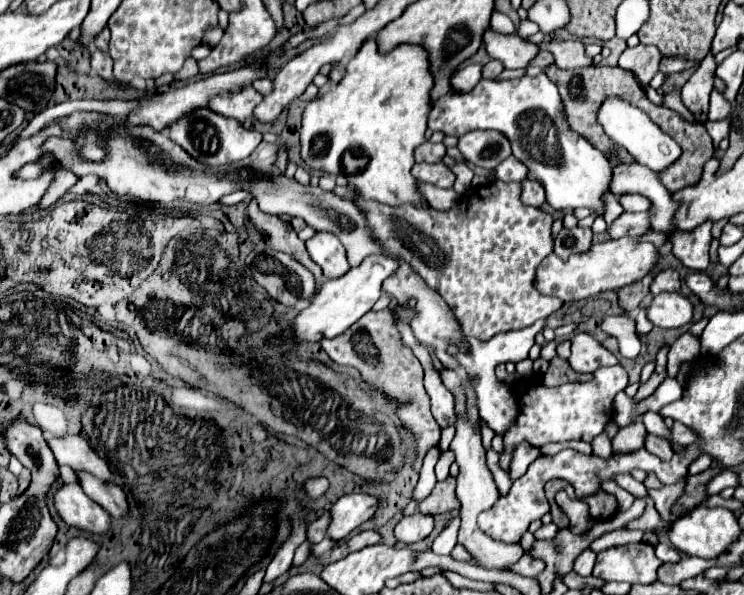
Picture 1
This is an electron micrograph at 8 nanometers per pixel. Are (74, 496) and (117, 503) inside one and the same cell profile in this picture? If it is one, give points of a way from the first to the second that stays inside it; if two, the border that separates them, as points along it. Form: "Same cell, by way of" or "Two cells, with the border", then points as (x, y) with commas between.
Two cells, with the border (79, 483), (84, 493), (92, 501), (106, 509), (113, 519)

